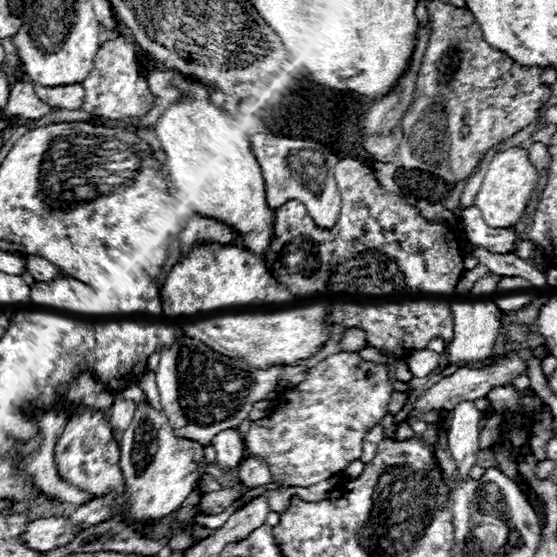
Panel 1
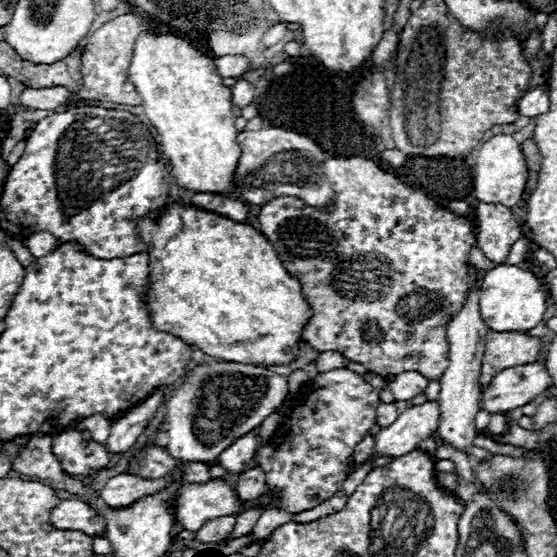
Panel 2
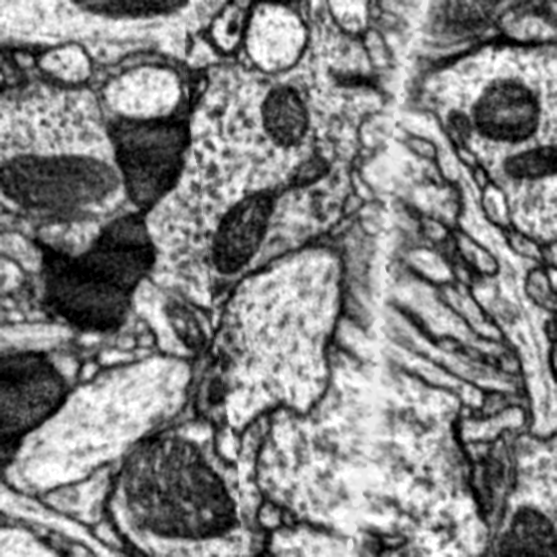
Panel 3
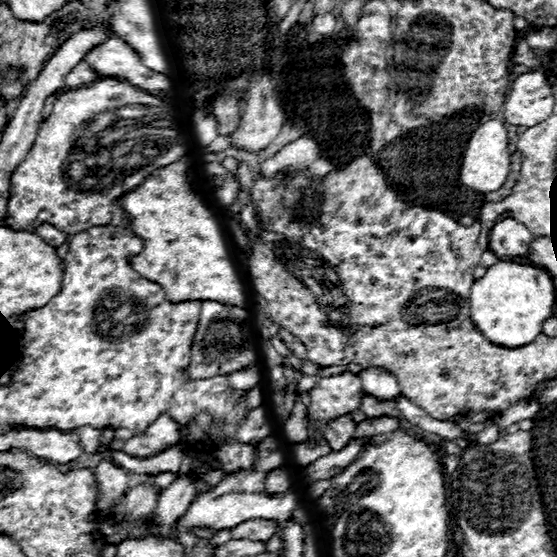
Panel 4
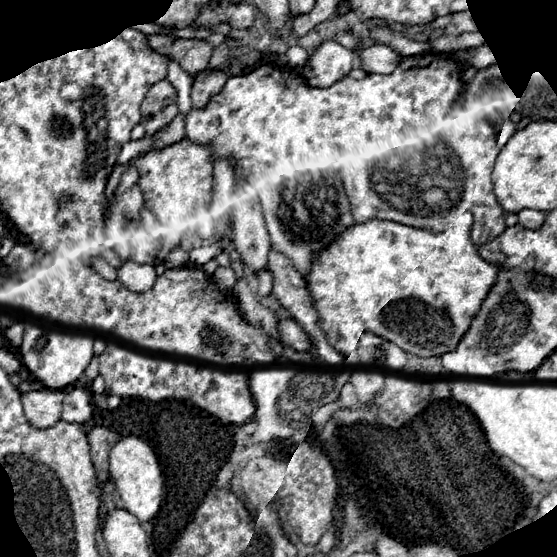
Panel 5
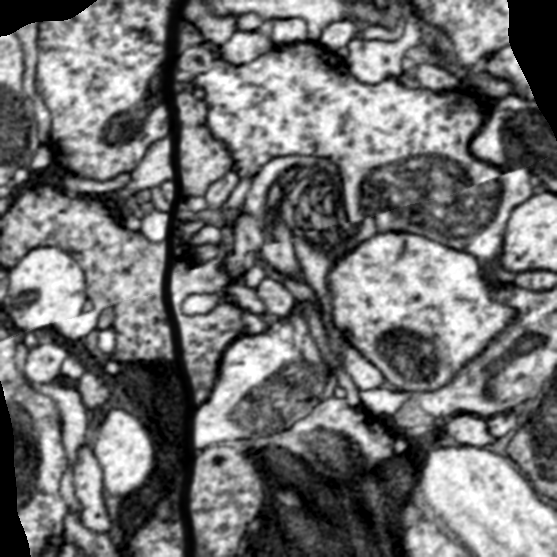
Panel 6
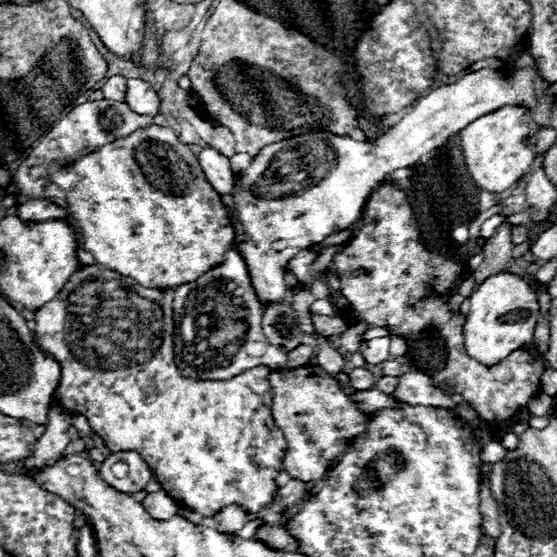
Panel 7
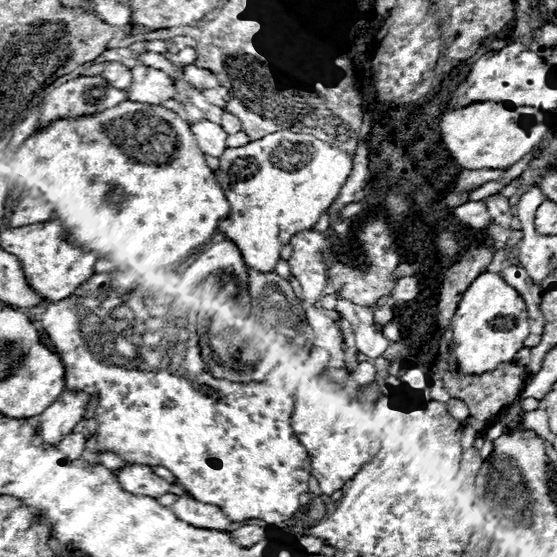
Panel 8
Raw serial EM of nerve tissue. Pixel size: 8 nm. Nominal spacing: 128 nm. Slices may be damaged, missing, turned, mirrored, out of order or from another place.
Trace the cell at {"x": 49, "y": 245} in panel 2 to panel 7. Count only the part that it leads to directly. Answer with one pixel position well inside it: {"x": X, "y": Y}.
{"x": 38, "y": 211}

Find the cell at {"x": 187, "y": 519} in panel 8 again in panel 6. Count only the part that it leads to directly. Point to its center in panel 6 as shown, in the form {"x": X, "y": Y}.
{"x": 335, "y": 35}

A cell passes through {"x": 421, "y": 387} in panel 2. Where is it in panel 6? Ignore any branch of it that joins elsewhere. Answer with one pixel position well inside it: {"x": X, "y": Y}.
{"x": 157, "y": 226}

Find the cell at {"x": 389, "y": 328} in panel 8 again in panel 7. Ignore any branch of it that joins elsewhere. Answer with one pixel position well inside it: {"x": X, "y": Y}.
{"x": 399, "y": 347}

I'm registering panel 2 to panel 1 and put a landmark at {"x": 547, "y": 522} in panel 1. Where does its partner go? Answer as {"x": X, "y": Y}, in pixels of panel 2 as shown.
{"x": 548, "y": 531}

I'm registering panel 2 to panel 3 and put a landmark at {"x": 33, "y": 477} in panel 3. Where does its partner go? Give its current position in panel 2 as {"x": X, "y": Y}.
{"x": 130, "y": 29}

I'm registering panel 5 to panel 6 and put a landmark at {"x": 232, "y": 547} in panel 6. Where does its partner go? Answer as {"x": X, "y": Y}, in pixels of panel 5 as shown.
{"x": 317, "y": 528}

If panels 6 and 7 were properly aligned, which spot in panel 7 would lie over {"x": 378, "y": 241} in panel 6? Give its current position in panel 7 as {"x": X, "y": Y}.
{"x": 174, "y": 288}

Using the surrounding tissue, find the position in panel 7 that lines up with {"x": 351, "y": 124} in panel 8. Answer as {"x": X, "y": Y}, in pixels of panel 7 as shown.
{"x": 359, "y": 121}

